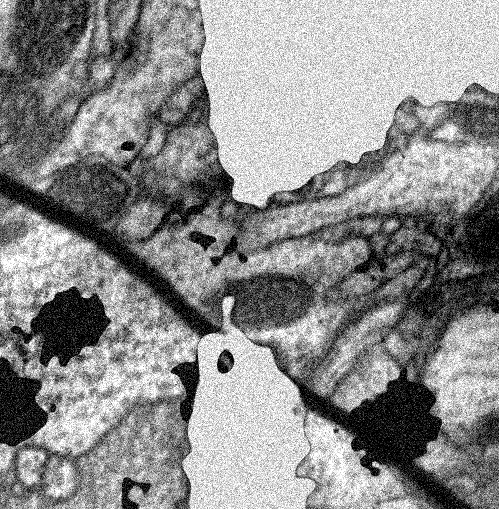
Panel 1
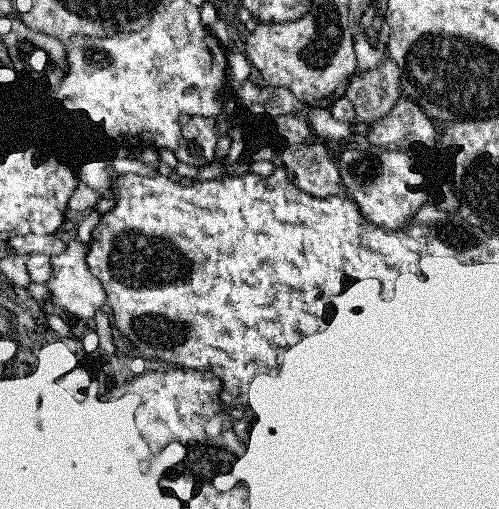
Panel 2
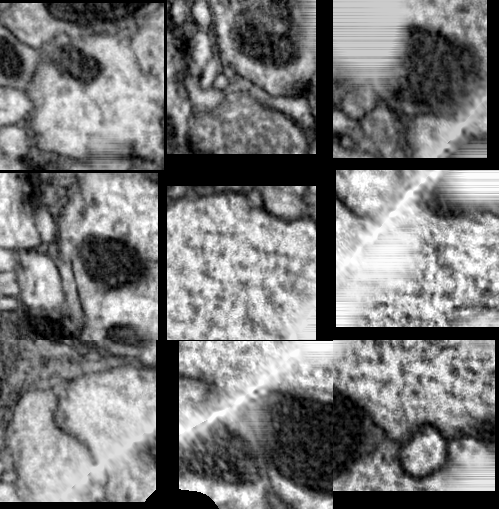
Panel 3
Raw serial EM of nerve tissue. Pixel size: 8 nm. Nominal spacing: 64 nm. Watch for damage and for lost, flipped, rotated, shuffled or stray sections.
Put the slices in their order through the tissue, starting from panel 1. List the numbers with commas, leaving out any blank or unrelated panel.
1, 2, 3

